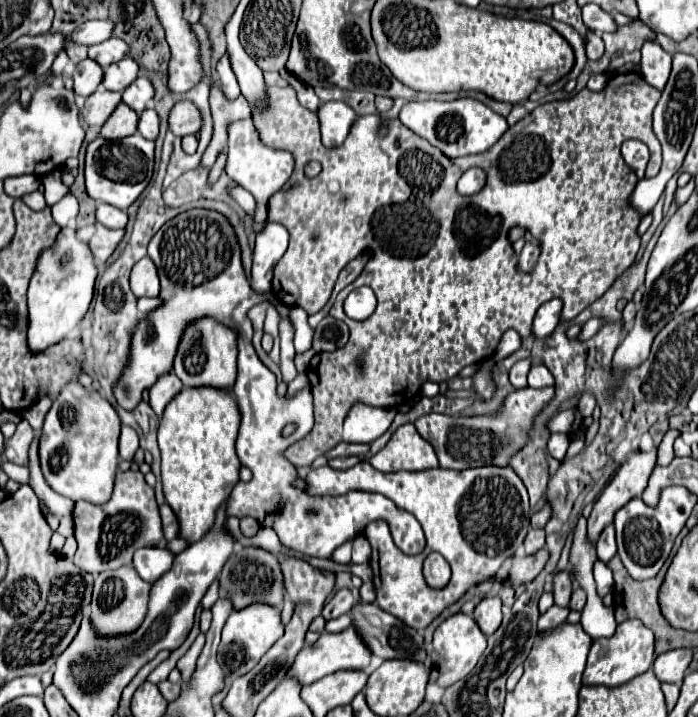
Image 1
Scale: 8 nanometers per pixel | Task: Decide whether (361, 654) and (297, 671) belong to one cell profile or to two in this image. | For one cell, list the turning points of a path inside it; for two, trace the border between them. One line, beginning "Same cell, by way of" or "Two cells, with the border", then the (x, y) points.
Same cell, by way of (327, 665)

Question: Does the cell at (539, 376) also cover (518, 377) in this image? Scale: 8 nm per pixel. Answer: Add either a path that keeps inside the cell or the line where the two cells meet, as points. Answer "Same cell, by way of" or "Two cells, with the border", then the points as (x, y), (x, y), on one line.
Two cells, with the border (527, 386), (528, 373), (531, 370), (532, 364), (534, 364), (535, 361)

